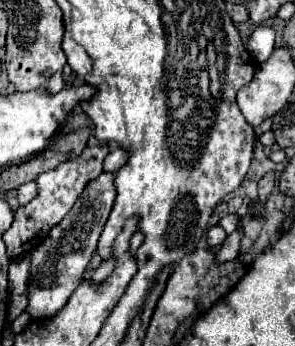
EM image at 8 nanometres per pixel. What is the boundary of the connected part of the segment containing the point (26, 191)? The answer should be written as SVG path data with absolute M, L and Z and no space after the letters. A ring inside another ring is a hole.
M27 182L27 184L23 184L23 186L17 190L17 200L19 200L21 204L31 202L35 196L37 196L37 184L35 184L35 182Z

